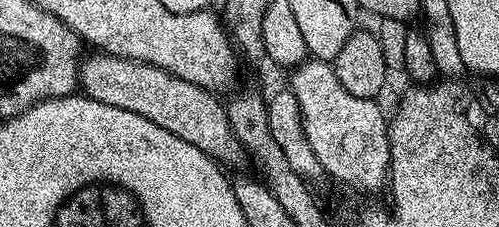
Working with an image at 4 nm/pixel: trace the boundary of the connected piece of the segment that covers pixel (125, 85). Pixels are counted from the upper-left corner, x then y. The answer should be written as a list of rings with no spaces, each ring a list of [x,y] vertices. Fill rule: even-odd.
[[[90,53],[78,64],[78,84],[85,97],[100,100],[100,104],[136,112],[152,120],[152,124],[160,124],[160,128],[172,132],[172,136],[188,140],[188,144],[200,148],[200,152],[219,164],[238,162],[244,157],[244,149],[229,126],[223,99],[218,99],[221,97],[215,91],[180,80],[180,76],[147,62],[117,58],[115,54]]]

